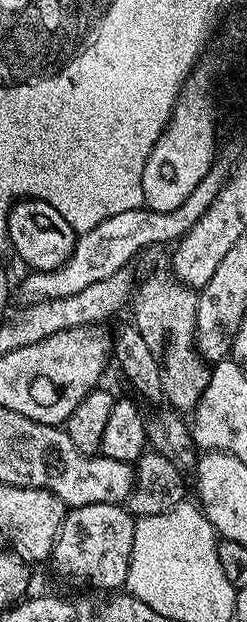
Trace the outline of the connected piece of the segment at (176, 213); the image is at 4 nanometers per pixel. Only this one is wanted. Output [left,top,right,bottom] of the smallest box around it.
[20,166,229,304]

